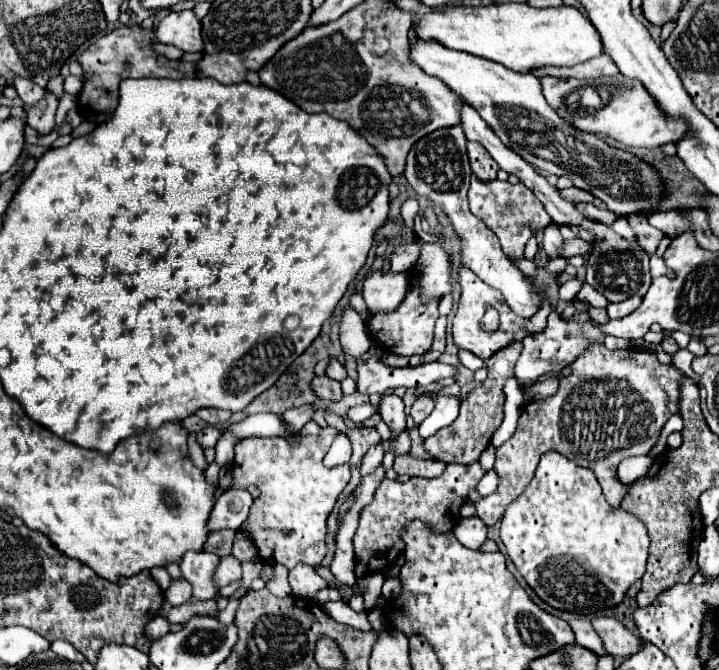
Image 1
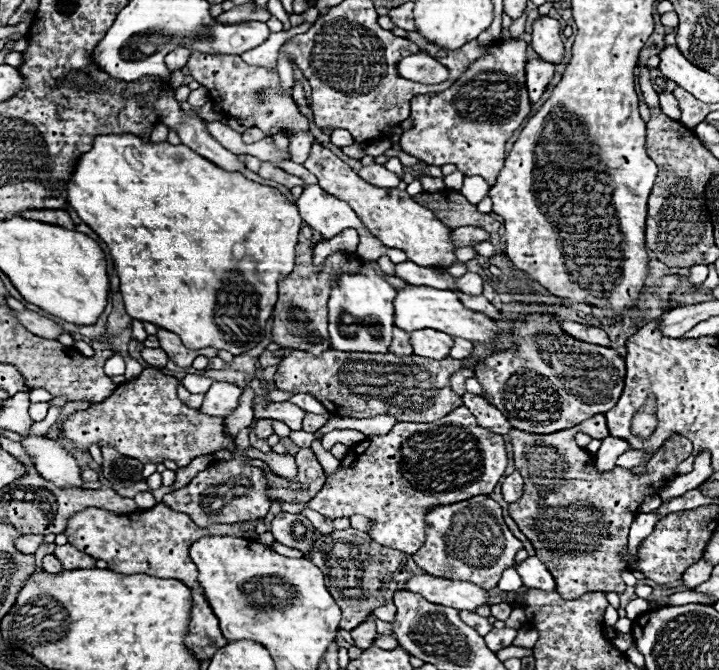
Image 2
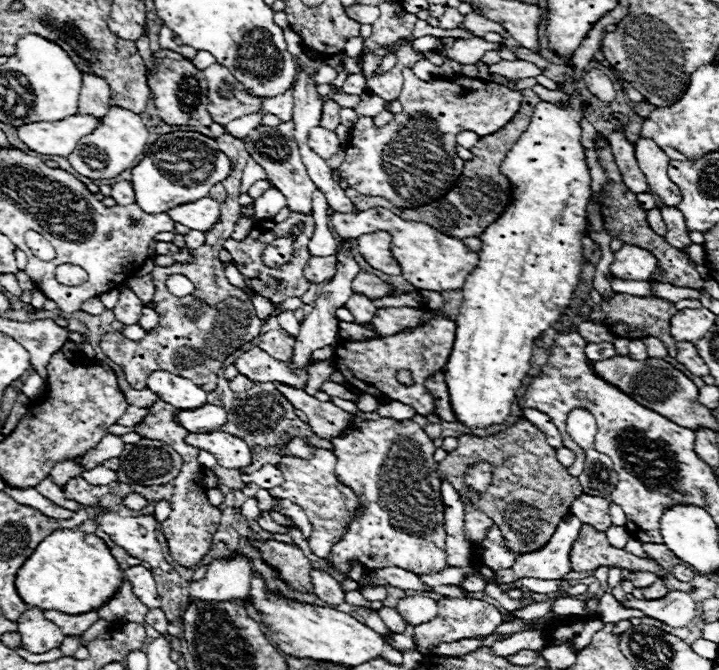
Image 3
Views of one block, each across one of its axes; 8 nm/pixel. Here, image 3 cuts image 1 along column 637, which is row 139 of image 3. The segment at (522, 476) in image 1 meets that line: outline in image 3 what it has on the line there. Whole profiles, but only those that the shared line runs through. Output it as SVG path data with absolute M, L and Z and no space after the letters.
M408 68L404 70L404 90L400 94L402 112L394 114L394 120L382 128L378 128L370 116L358 116L356 124L352 126L350 140L346 144L344 162L348 166L342 164L338 172L348 180L350 188L358 190L360 194L388 198L394 206L424 206L448 194L448 190L452 190L458 176L462 174L462 160L456 154L458 132L472 130L478 136L494 134L496 130L504 128L512 120L512 116L520 108L520 100L522 100L522 92L508 90L500 84L492 84L468 76L436 78L424 82Z

